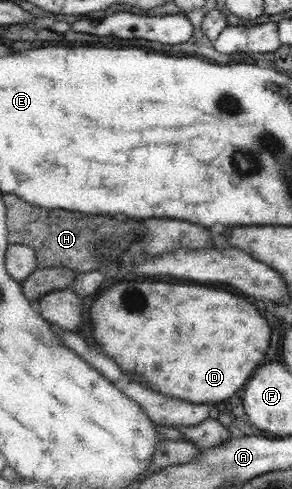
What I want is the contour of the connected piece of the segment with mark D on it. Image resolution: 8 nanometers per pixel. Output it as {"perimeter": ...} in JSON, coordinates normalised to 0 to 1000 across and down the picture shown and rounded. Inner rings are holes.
{"perimeter":[[[421,577],[380,583],[332,601],[305,630],[318,695],[421,761],[462,765],[469,781],[510,785],[531,802],[620,818],[682,824],[757,824],[832,789],[921,712],[928,671],[914,654],[832,609],[764,593],[558,581],[558,577]]]}

